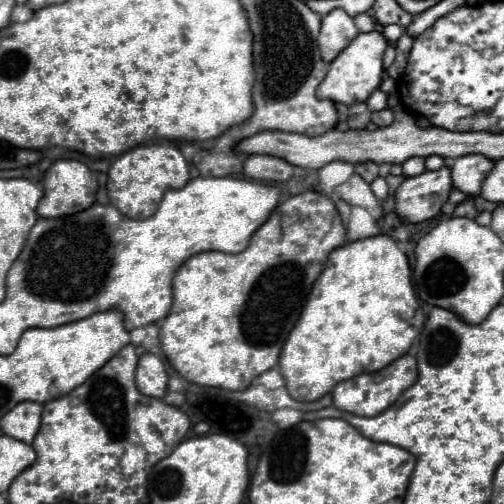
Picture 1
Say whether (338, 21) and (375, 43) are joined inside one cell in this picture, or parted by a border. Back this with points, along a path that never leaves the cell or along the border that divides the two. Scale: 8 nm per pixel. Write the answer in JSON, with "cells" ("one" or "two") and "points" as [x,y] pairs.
{"cells":"two","points":[[330,63],[334,60],[334,57],[337,57],[338,53],[341,52],[342,49],[345,49],[346,45],[351,44],[351,42],[360,33]]}

